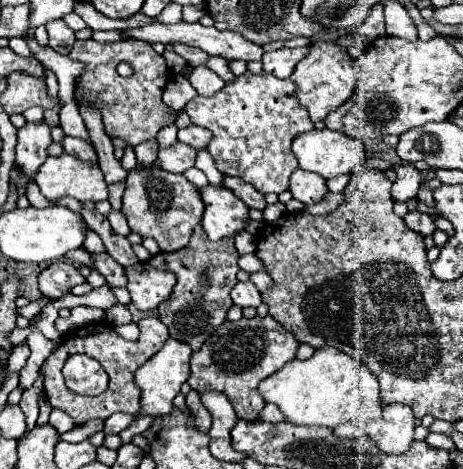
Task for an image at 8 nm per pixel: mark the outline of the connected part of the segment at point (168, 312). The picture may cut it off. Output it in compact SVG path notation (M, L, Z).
M201 226L193 230L189 246L177 250L177 252L159 252L157 256L151 256L149 264L159 270L169 270L177 276L177 284L173 288L173 294L157 306L161 322L169 328L171 338L177 338L185 344L189 344L193 350L205 342L205 338L225 322L227 310L233 306L231 302L231 288L237 284L235 274L239 272L237 266L239 254L235 250L233 238L223 238L219 242L213 242L207 238Z

